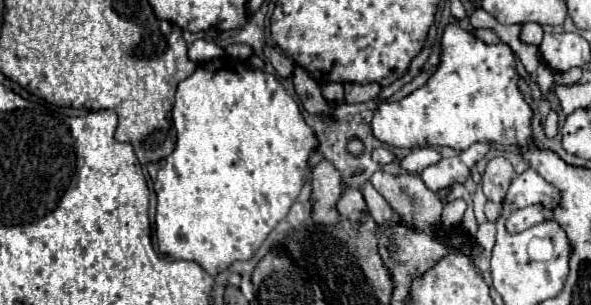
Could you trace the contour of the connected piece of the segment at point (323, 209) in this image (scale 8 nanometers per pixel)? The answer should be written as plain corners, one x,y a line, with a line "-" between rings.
323,159
315,165
311,175
311,187
311,219
319,225
335,225
339,221
339,211
335,205
343,193
343,177
329,159

